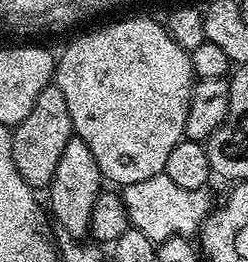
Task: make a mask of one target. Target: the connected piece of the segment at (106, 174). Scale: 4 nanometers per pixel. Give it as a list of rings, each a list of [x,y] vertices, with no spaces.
[[[126,17],[103,29],[94,29],[76,38],[56,61],[56,84],[68,103],[75,134],[88,143],[88,151],[92,151],[103,178],[115,181],[118,187],[166,172],[172,147],[186,136],[188,103],[195,80],[189,52],[178,46],[161,20],[153,21],[150,17]]]

